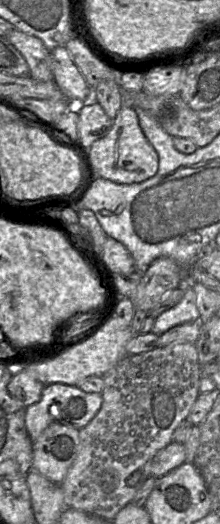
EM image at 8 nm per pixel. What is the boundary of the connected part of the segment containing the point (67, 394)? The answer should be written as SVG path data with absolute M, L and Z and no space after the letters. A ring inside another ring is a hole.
M61 383L45 385L41 399L28 407L25 412L25 426L32 441L37 440L43 430L53 422L59 422L76 429L85 427L97 414L102 405L101 393L86 393L78 386L70 386Z

